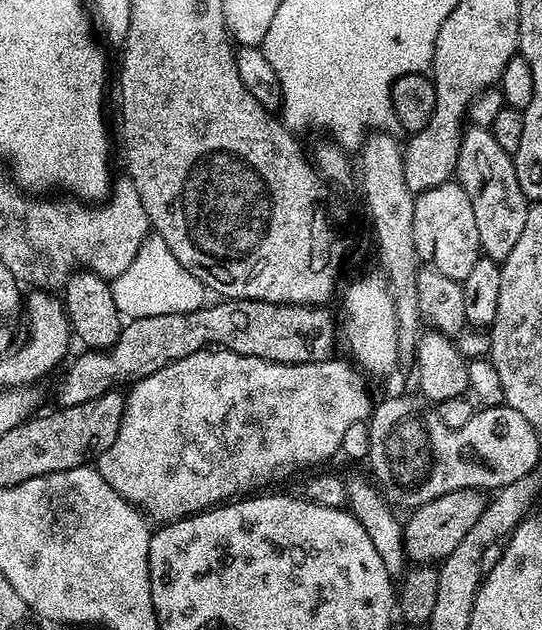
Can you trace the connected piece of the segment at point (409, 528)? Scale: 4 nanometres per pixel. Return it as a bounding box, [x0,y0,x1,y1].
[403,490,486,564]

